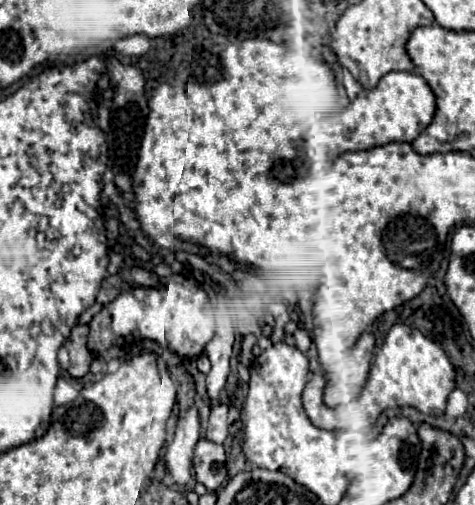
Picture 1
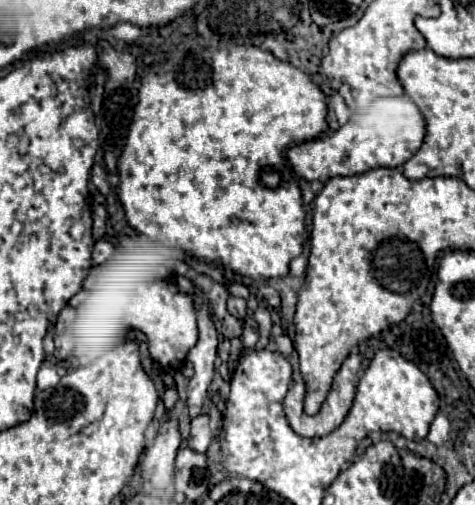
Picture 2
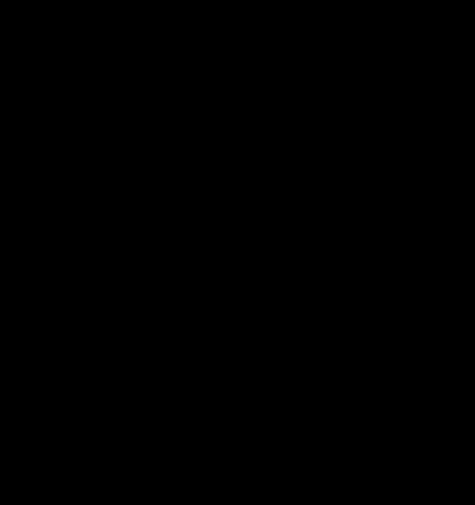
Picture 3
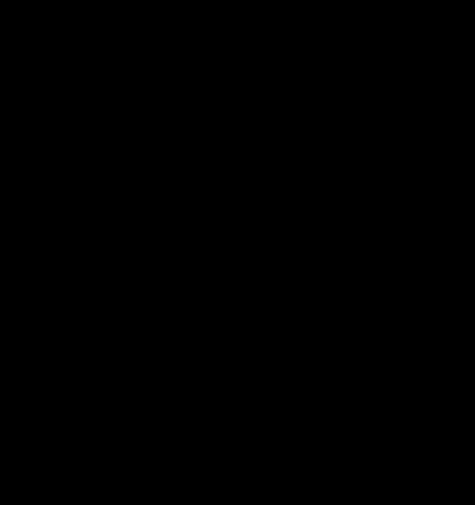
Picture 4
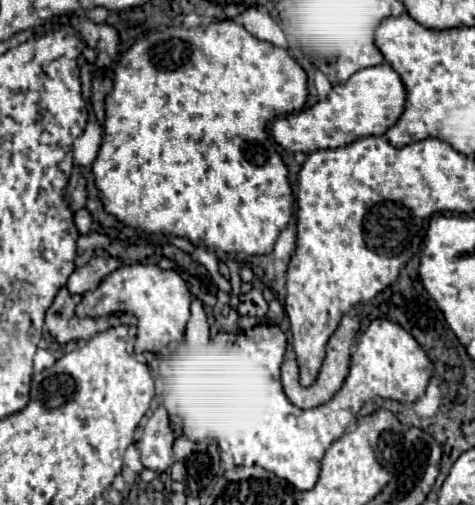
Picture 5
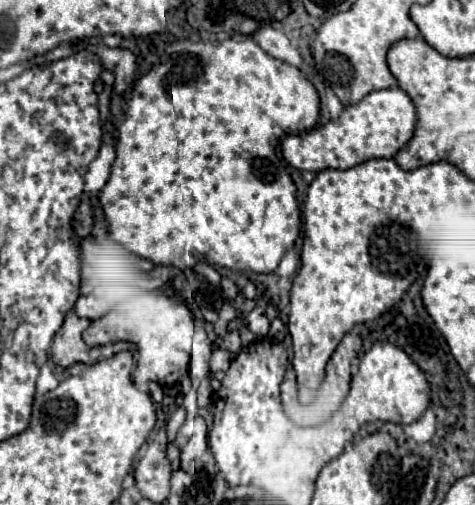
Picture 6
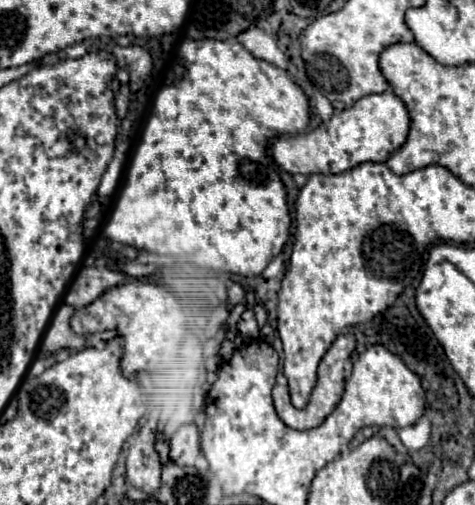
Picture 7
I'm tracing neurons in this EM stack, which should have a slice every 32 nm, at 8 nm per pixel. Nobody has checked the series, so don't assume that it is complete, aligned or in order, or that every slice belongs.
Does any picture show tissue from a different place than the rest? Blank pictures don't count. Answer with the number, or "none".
none

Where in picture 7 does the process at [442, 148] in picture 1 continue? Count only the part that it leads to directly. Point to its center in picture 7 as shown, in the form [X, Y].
[460, 119]

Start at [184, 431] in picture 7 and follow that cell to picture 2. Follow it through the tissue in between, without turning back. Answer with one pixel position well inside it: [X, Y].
[200, 433]

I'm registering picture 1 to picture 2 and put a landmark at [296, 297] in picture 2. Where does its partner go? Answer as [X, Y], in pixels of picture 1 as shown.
[313, 289]

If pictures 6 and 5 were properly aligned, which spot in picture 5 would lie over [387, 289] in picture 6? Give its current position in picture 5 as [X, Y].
[382, 266]

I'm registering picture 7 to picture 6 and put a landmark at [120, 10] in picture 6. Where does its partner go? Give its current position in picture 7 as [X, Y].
[133, 9]

